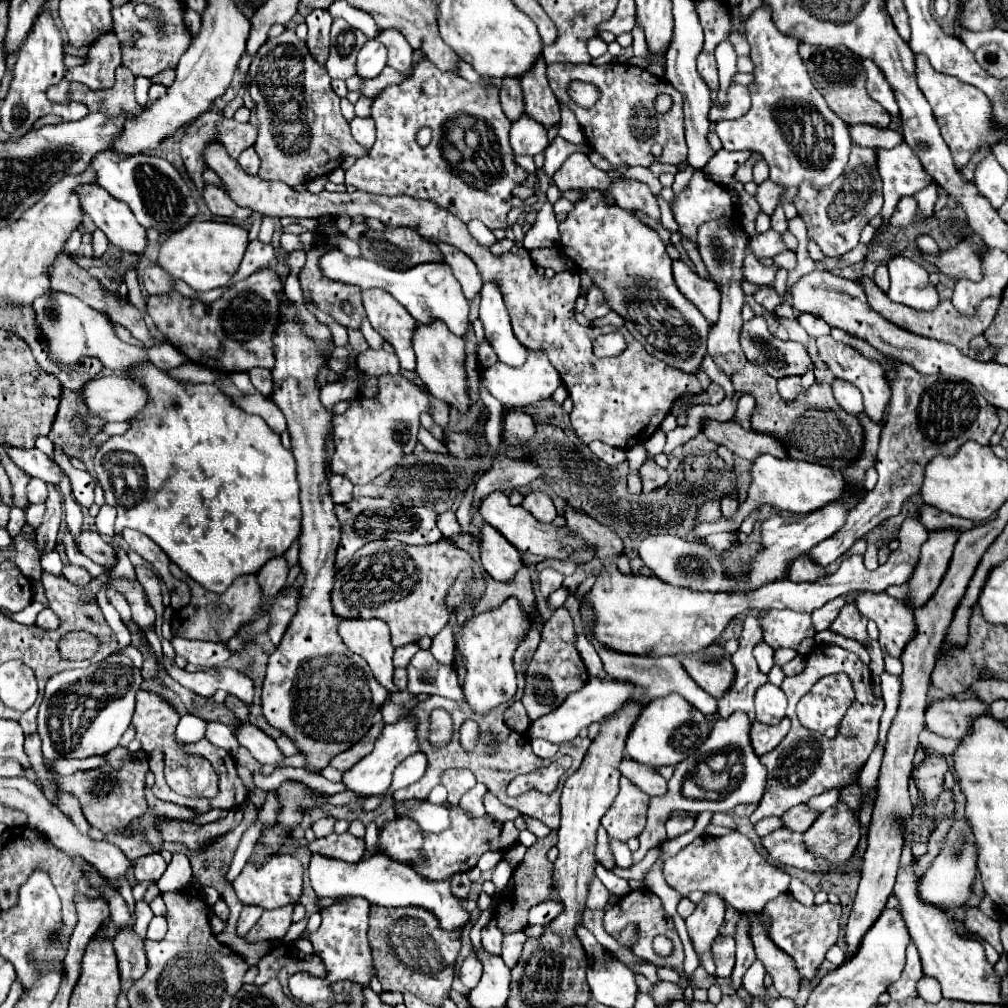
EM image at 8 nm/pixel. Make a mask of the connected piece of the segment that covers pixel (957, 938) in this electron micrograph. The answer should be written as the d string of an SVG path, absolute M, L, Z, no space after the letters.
M912 857L910 865L904 865L898 869L894 897L898 899L900 913L906 921L910 939L920 953L924 973L940 981L942 995L946 999L958 999L958 1001L970 1001L970 1003L1000 1003L1000 979L994 975L992 965L986 963L982 943L972 937L960 935L958 927L962 923L952 913L936 905L930 905L926 901L920 901L918 897L920 877L914 875L914 869L916 869L916 857Z

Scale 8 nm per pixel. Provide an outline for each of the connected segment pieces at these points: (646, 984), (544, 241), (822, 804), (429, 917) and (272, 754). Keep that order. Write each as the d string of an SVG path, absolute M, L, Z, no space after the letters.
M636 973L636 985L638 985L638 991L648 991L654 1003L666 1003L670 999L684 999L684 989L670 981L650 983L644 975Z
M544 205L538 211L536 223L528 229L528 233L524 235L522 245L530 251L536 247L556 247L560 241L560 231L558 231L558 223L552 211L552 205Z
M830 791L818 795L818 797L812 797L806 805L810 805L812 809L818 809L818 813L824 813L828 807L832 807L836 803L838 797L830 797Z
M372 907L368 941L374 967L384 991L410 991L430 1005L442 1005L454 979L454 963L460 951L460 933L440 929L436 917L422 907Z
M242 723L242 727L236 733L236 739L242 747L246 747L254 759L258 759L262 765L274 765L280 767L284 761L284 753L278 749L276 741L268 737L264 731L250 723Z

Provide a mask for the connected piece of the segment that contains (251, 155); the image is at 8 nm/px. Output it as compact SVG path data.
M250 147L250 149L242 151L242 153L240 153L240 157L238 157L238 163L240 163L240 165L242 165L242 169L244 169L246 173L250 173L250 175L256 175L256 173L258 173L258 169L260 169L258 153L256 153L256 149L254 149L254 147Z

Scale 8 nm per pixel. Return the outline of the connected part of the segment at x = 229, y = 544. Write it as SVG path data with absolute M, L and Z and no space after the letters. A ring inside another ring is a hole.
M152 361L130 369L126 377L138 379L146 389L146 409L128 421L130 429L124 435L114 435L100 445L94 457L96 479L104 489L104 499L118 511L116 533L130 527L148 535L184 573L204 589L220 593L224 593L236 577L256 573L270 557L286 553L300 535L302 511L296 461L292 453L282 447L280 435L276 435L262 417L238 409L232 397L222 393L214 383L184 383L168 371L158 369ZM114 451L128 451L136 457L144 471L142 487L132 489L122 477L114 477L116 471L106 463Z

